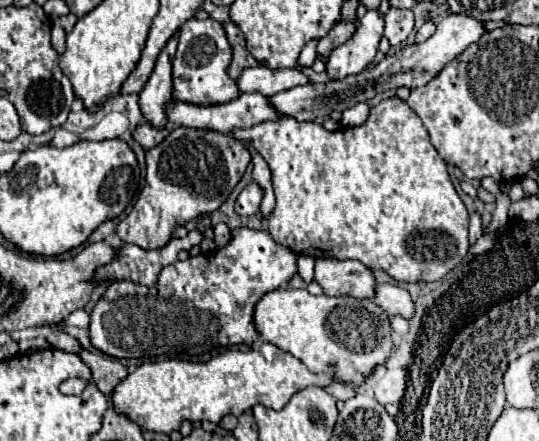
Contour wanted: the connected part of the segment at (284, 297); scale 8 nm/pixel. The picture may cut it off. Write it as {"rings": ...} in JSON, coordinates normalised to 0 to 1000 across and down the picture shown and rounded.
{"rings":[[[516,653],[490,667],[475,689],[471,739],[486,776],[538,798],[571,839],[601,844],[620,821],[623,853],[664,880],[672,880],[698,825],[716,821],[731,789],[720,712],[690,680],[660,680],[649,671],[579,671],[571,658]]]}

